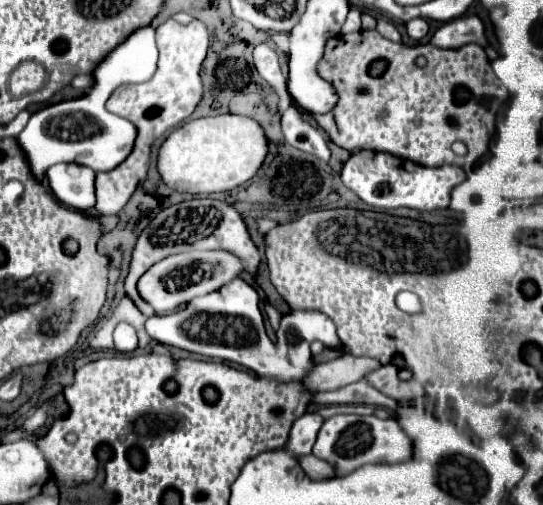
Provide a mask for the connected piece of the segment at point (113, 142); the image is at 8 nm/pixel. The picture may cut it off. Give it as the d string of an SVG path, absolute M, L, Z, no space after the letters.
M147 25L139 31L133 31L129 39L119 43L114 50L99 63L93 75L91 89L69 101L61 101L49 107L35 111L27 127L17 135L17 143L25 153L27 165L37 181L45 179L45 173L55 163L79 163L91 167L93 171L111 171L115 169L133 149L135 127L123 117L117 117L105 109L109 95L123 83L147 81L157 69L157 45L155 45L155 27Z

